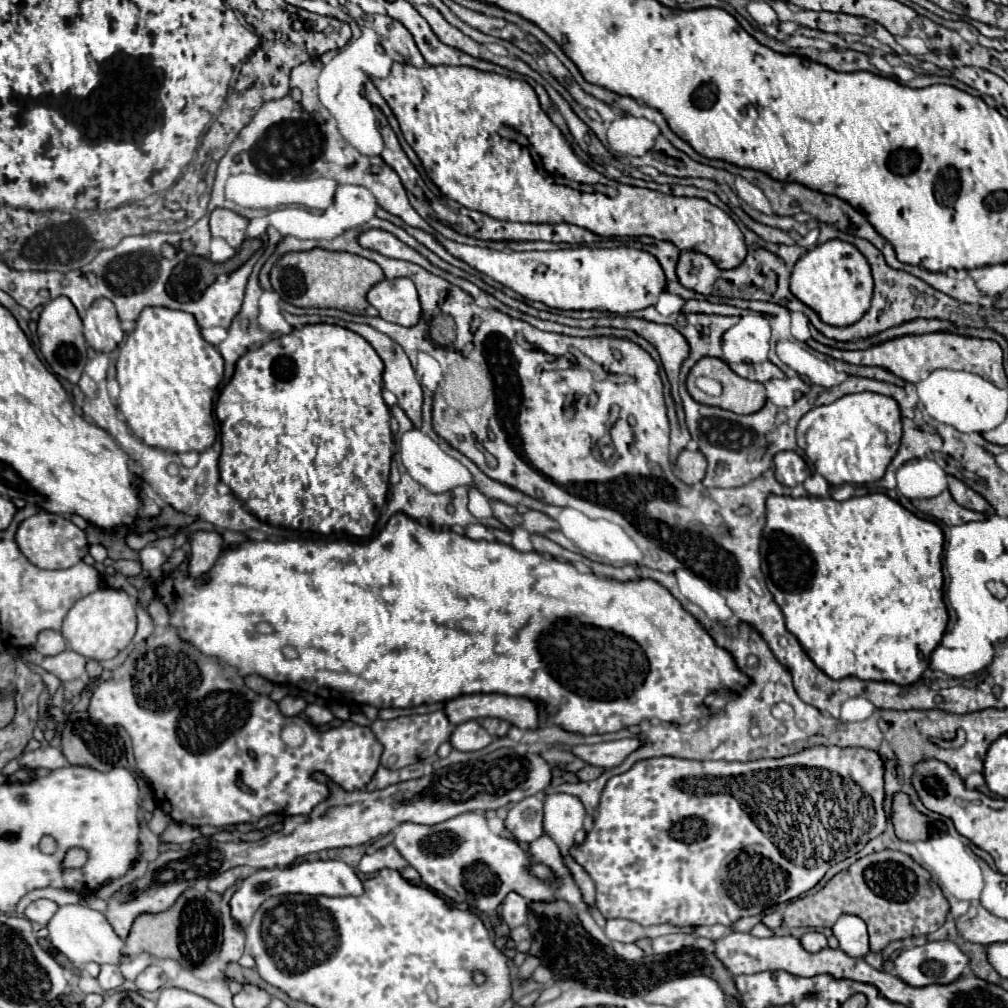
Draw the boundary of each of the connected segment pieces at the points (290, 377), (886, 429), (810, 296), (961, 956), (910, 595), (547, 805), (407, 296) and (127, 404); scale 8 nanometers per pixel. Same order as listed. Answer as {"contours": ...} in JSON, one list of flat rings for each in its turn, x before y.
{"contours":[[[306,324,302,328,294,328,290,334,278,336,268,340,256,350,246,352,238,362,234,376,222,388,218,402,216,402,216,416,220,420,220,436,222,436,222,454,220,454,220,476,226,486,258,516,258,520,290,528,290,530,310,530,320,534,332,532,346,532,350,536,370,536,374,530,374,522,380,516,382,506,388,498,388,476,390,476,390,462,392,462,392,446,394,436,390,428,390,408,382,400,382,360,362,336,350,332,348,328,336,324]],[[874,392,848,394,828,406,818,406,804,414,796,428,798,446,814,464,816,472,820,472,832,486,880,480,900,448,900,438,902,418,898,402]],[[828,240,806,252,794,266,790,276,792,294,812,308,824,324,850,326,858,322,870,308,872,274,866,258,848,242]],[[928,942,926,946,918,946,918,948,910,948,904,950,896,960,896,974,910,986,928,986,928,984,952,984,956,982,964,970,970,966,970,958,954,944,954,942]],[[866,494,860,498,850,498,846,502,836,502,832,498,790,498,790,496,770,496,766,500,766,526,762,534,762,572,766,578,766,586,778,602,780,610,786,618,786,628,798,638,804,652,810,660,832,680,840,678,858,678,858,680,874,680,874,682,892,682,898,686,910,686,918,682,924,672,930,668,930,656,934,648,940,644,946,626,948,626,948,610,944,604,944,574,942,574,942,552,944,552,944,534,938,524,918,518,900,506,896,500,886,494]],[[548,794,544,800,544,832,560,846,562,857,574,844,574,834,582,828,586,810,576,796]],[[384,278,370,288,368,302,380,312,380,318,388,322,400,326,414,326,420,320,418,292,410,278]],[[144,308,136,320,134,332,126,336,126,344,120,348,116,370,116,380,120,384,120,396,116,398,116,404,132,432,142,442,176,454,202,452,210,448,210,444,214,444,216,430,212,400,216,394,216,386,220,384,224,374,224,360,220,352,202,338,194,316,170,308]]]}

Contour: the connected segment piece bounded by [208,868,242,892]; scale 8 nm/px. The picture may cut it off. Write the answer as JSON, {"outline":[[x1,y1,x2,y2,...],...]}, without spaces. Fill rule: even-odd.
{"outline":[[230,868,230,870,218,874,216,878,212,878,208,882,208,888,214,892,224,892,226,888,230,888,240,878,240,874,242,874,242,868]]}

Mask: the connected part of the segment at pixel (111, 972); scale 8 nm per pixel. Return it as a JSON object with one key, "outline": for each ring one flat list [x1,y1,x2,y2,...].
{"outline":[[104,964,102,970,100,970,100,976,98,976,98,982,100,982,100,986,106,992,120,988,124,984,124,976,120,972,120,966,116,966,116,964]]}

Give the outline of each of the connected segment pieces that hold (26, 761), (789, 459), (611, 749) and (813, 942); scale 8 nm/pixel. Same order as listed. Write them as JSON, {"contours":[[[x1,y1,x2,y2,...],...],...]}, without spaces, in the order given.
{"contours":[[[40,746,34,752,28,752,20,758,20,766,28,768,28,770,36,770,36,768,62,768,66,766,66,758,62,756,62,752,58,748,52,746]],[[778,452,774,456,774,474,780,484,796,486,810,476,810,470,796,452]],[[630,738,630,740,600,742,600,744,592,744,592,746,574,746,572,754,582,758,586,764,600,766,600,768,612,768,612,766,618,766,638,746,640,746,640,742,636,738]],[[808,932,802,936,802,946,808,950,808,952,820,952,824,950,828,944,826,944,826,936,820,934,820,932]]]}

